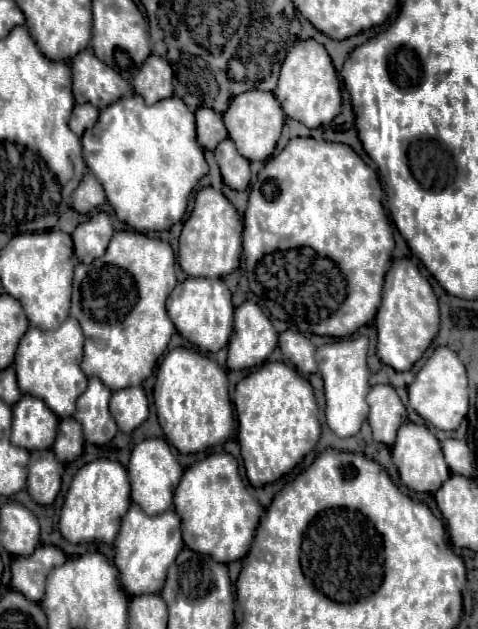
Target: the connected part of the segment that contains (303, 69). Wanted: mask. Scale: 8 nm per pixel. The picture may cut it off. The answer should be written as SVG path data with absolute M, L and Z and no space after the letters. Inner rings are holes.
M314 39L298 41L288 51L280 69L280 79L278 79L278 87L274 89L274 95L280 101L286 117L304 123L306 127L328 125L340 113L342 109L340 81L330 61L330 55L318 41Z

